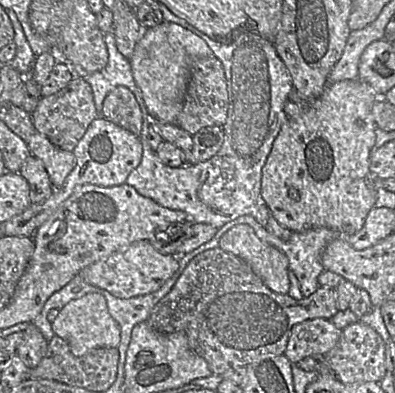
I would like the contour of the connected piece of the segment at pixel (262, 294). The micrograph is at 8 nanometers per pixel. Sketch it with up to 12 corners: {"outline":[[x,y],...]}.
{"outline":[[220,248],[189,262],[147,323],[212,374],[284,354],[335,289],[276,293]]}

